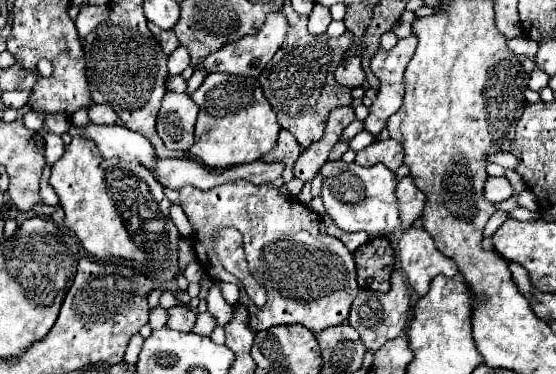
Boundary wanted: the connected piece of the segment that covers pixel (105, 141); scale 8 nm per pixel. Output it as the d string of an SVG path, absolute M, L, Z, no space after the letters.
M87 123L83 127L69 127L69 135L77 135L77 137L85 137L89 141L93 141L101 155L105 159L111 159L113 155L123 159L123 161L141 161L145 167L149 167L151 171L155 169L155 155L153 155L153 147L151 143L147 143L147 139L139 133L133 133L131 129L123 127L123 125L95 125L95 123Z

